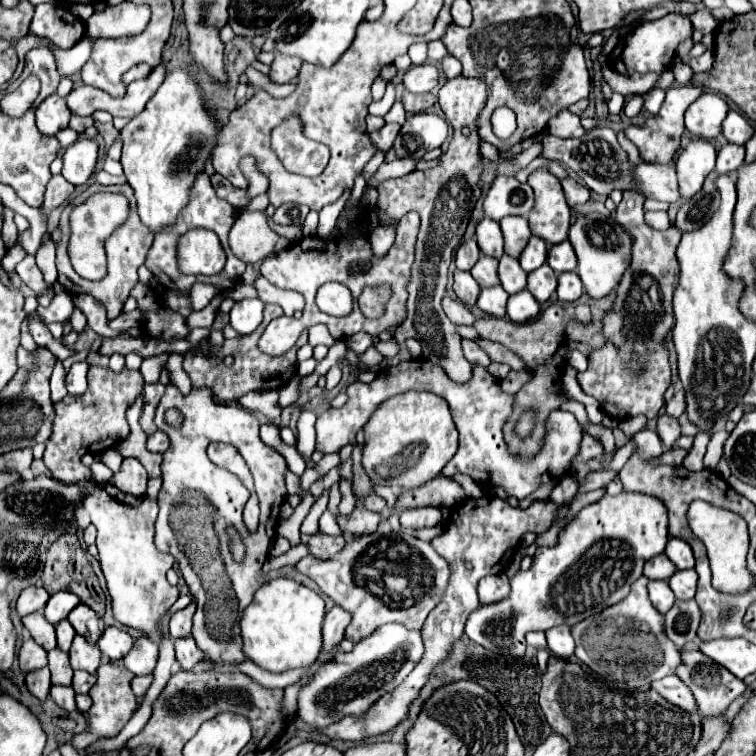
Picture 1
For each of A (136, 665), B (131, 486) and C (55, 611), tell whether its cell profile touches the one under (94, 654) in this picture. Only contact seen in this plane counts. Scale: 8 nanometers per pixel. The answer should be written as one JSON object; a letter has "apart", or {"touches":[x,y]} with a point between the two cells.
{"A":"apart","B":"apart","C":"apart"}

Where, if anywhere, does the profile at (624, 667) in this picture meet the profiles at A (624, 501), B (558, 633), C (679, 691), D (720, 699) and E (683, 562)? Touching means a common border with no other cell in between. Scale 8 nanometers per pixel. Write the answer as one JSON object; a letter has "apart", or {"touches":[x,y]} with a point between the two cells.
{"A":{"touches":[608,606]},"B":{"touches":[573,640]},"C":{"touches":[659,679]},"D":{"touches":[680,662]},"E":"apart"}

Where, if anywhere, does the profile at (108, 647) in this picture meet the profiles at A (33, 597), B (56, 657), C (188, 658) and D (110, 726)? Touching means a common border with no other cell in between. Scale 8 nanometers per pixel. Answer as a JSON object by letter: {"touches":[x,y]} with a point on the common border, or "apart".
{"A":"apart","B":"apart","C":"apart","D":{"touches":[112,661]}}

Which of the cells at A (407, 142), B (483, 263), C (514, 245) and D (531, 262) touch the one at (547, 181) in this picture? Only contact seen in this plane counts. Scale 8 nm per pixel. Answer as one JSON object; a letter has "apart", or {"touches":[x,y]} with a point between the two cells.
{"A":"apart","B":"apart","C":{"touches":[529,226]},"D":{"touches":[541,238]}}

